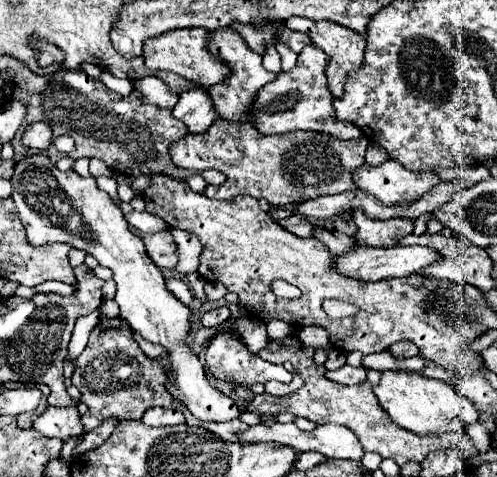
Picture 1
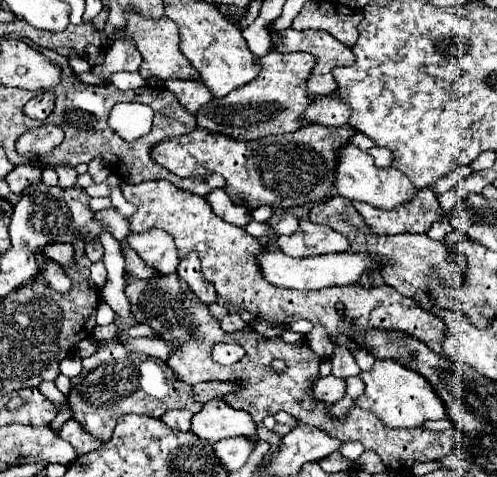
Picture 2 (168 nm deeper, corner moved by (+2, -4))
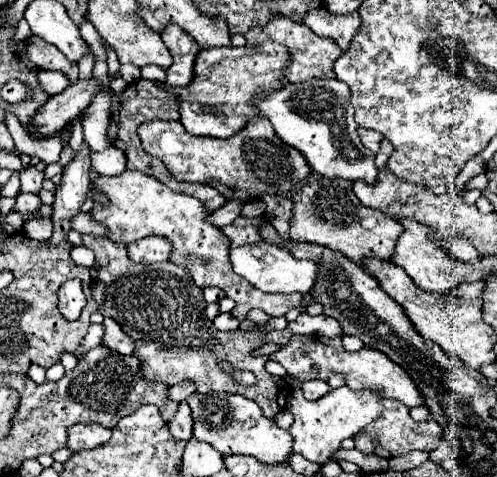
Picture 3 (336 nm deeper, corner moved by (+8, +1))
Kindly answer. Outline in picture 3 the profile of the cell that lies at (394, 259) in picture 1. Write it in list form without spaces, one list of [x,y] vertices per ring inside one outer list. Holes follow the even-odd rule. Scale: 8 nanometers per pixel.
[[[258,241],[248,243],[242,247],[236,247],[230,251],[232,267],[238,275],[246,277],[254,287],[258,287],[264,293],[308,293],[318,277],[318,265],[312,259],[296,259],[288,251],[284,251],[280,245]]]

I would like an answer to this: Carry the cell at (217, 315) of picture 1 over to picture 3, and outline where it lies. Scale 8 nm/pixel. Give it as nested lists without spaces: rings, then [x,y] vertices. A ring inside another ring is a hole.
[[[220,313],[214,319],[214,327],[220,331],[234,331],[238,325],[240,325],[240,321],[232,313]]]

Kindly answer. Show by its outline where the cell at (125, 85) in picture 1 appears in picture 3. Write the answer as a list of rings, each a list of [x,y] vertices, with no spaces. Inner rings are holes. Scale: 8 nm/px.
[[[38,71],[38,81],[48,95],[56,95],[68,87],[68,77],[60,71]]]

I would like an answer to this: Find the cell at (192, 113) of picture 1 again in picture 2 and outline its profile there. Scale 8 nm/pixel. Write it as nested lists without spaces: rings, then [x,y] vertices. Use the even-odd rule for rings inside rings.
[[[200,78],[198,80],[166,80],[164,84],[170,92],[176,94],[176,98],[182,102],[182,106],[192,114],[196,114],[196,110],[200,106],[204,106],[206,102],[212,100],[210,90],[206,90],[206,86],[202,86]]]

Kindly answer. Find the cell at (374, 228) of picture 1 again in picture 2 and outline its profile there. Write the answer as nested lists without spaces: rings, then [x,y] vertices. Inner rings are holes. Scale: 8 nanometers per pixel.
[[[430,188],[418,190],[412,202],[396,206],[394,210],[374,208],[366,202],[354,202],[354,208],[364,216],[366,224],[376,234],[428,232],[434,222],[448,222],[448,214],[440,208],[436,194]]]

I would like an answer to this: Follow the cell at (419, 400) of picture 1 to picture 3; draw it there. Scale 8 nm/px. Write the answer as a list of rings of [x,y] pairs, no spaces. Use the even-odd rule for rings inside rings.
[[[292,335],[290,343],[284,349],[280,349],[278,353],[270,355],[270,359],[278,361],[286,369],[288,375],[292,375],[300,381],[308,381],[308,379],[326,381],[332,373],[344,373],[346,385],[354,391],[368,389],[368,391],[380,393],[382,397],[396,399],[396,401],[404,403],[408,409],[424,405],[424,395],[420,393],[416,383],[408,377],[408,373],[376,349],[364,347],[360,351],[350,353],[342,347],[340,339],[328,339],[328,337],[320,337],[320,335]]]

